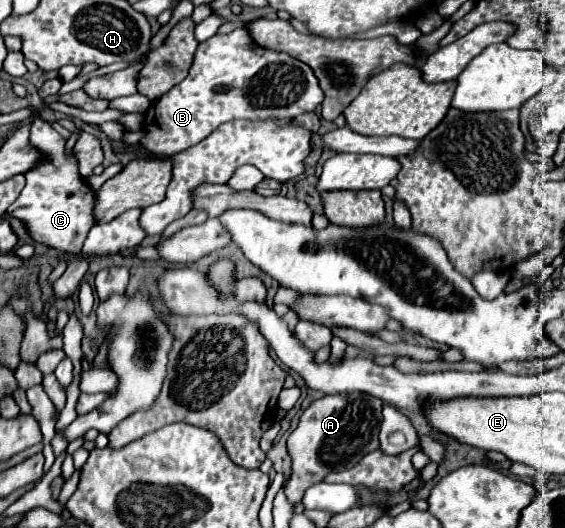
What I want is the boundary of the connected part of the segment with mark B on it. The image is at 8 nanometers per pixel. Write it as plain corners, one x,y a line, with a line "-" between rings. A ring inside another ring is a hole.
238,28
226,36
212,36
206,42
198,44
196,58
188,76
180,84
176,84
170,92
166,92
160,100
152,102
150,110
146,112
144,128
148,134
144,140
140,140
140,144
152,154
170,156
184,148
190,148
192,144
198,144
224,122
268,120
268,118
290,120
300,114
314,112
318,104
322,104
322,90
308,64
296,60
286,52
258,46
246,28

